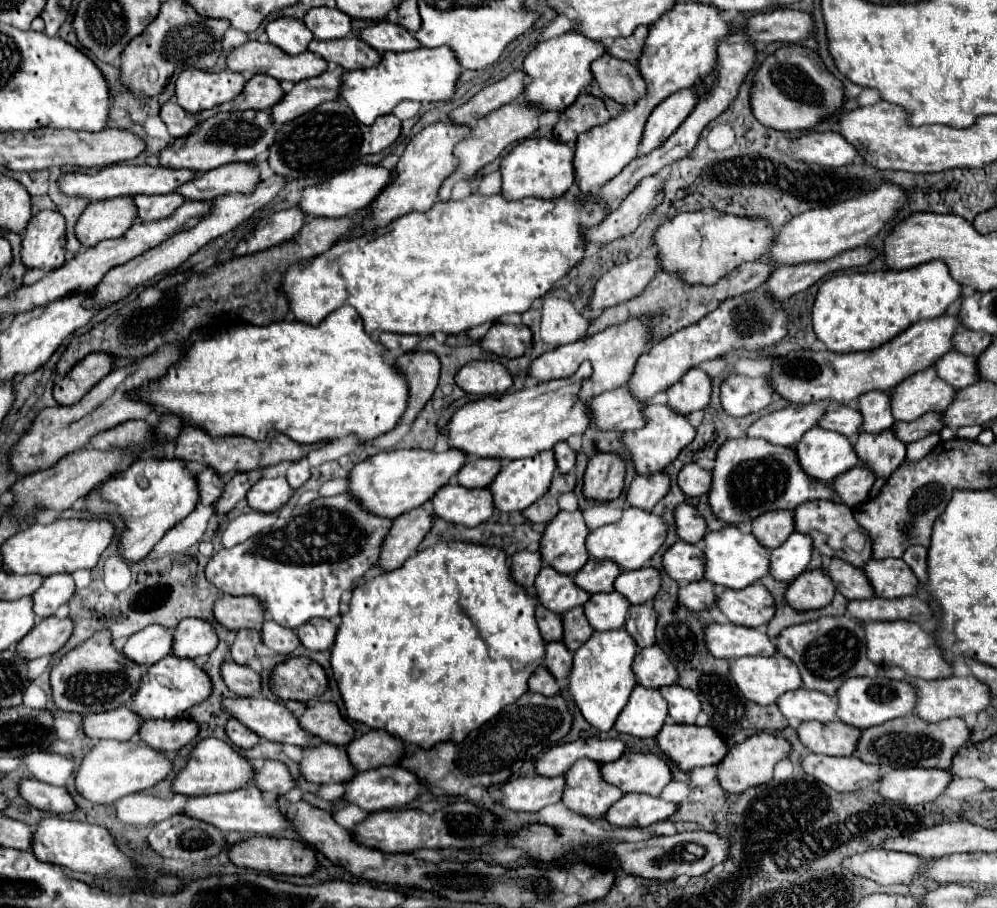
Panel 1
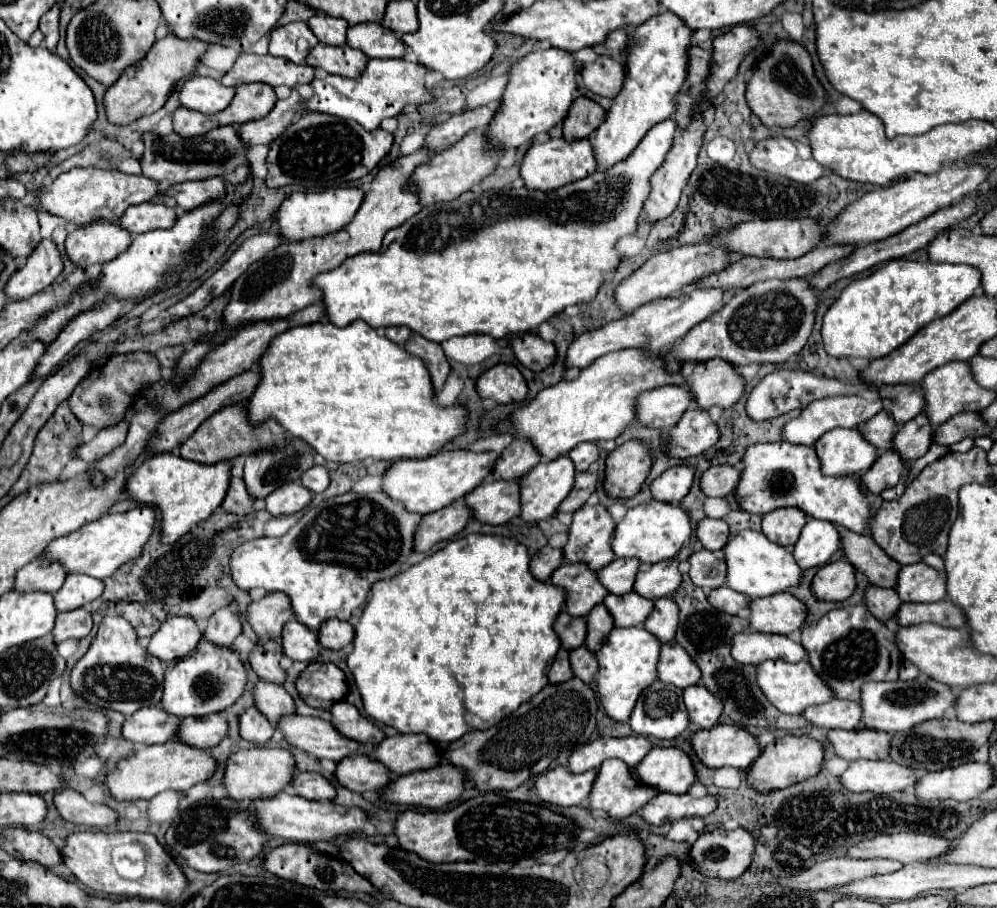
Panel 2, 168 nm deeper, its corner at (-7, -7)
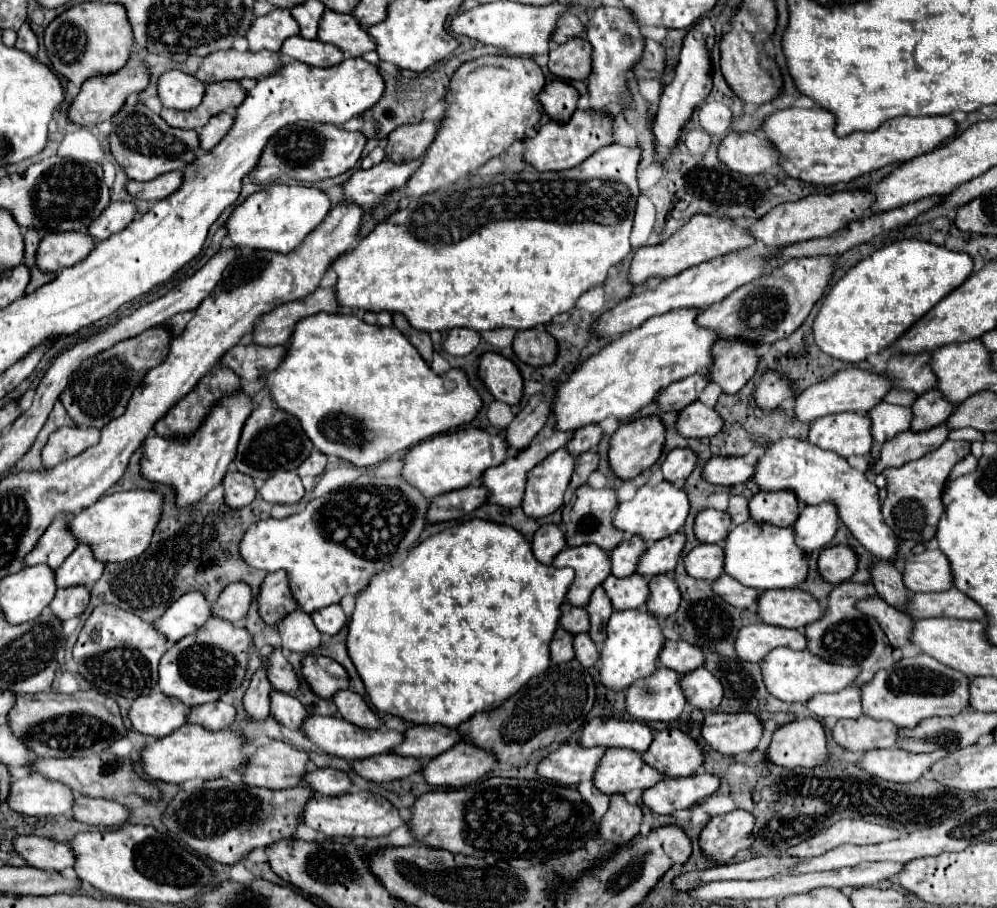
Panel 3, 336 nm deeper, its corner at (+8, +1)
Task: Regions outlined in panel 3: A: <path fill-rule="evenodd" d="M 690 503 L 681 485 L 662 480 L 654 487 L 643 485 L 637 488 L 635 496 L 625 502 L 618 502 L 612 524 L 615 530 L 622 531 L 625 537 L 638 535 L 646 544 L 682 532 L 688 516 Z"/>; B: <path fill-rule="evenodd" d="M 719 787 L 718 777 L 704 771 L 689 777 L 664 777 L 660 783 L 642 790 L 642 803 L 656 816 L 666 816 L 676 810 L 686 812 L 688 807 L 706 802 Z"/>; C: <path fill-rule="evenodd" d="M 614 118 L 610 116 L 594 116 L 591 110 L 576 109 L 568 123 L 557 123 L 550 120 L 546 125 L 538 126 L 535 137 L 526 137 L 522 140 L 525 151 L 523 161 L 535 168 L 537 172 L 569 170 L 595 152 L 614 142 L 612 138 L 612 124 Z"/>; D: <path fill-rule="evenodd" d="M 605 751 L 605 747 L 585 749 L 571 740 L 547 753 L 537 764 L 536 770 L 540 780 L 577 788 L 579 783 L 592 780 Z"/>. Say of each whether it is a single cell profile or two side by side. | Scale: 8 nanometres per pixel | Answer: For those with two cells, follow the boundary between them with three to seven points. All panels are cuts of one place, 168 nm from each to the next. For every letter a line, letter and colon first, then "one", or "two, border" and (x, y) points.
A: one
B: one
C: one
D: one

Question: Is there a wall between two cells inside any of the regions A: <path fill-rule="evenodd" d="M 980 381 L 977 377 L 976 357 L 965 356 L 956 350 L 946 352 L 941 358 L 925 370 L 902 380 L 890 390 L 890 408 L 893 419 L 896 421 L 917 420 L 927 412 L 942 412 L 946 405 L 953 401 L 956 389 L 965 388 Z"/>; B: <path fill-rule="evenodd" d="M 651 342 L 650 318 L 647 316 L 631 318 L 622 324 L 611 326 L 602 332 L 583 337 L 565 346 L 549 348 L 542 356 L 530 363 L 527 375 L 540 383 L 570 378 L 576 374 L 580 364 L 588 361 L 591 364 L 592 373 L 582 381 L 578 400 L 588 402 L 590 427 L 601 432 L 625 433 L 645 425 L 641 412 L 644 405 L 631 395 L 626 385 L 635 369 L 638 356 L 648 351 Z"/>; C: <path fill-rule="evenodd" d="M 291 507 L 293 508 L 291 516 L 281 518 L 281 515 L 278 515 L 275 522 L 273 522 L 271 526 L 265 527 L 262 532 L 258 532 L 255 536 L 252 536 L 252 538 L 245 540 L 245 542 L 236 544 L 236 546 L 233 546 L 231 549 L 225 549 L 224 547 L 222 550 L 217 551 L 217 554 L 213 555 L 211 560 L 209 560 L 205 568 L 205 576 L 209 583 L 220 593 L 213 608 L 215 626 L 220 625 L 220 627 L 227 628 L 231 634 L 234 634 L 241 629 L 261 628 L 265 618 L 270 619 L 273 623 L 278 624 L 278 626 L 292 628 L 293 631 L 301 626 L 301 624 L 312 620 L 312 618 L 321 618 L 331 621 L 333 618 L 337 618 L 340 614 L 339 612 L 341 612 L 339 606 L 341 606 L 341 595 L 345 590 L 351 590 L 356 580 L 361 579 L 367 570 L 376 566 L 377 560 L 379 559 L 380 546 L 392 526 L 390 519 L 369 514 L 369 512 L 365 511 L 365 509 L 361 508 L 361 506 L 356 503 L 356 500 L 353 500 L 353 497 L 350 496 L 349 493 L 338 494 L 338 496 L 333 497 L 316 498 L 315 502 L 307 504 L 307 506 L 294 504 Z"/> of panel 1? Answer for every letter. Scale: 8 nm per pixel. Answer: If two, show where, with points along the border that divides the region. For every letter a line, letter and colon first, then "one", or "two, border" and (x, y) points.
A: two, border (932, 366), (936, 375), (955, 389)
B: two, border (625, 387), (621, 386), (602, 391), (587, 401)
C: two, border (220, 594), (252, 596), (260, 604), (261, 612), (265, 617)

